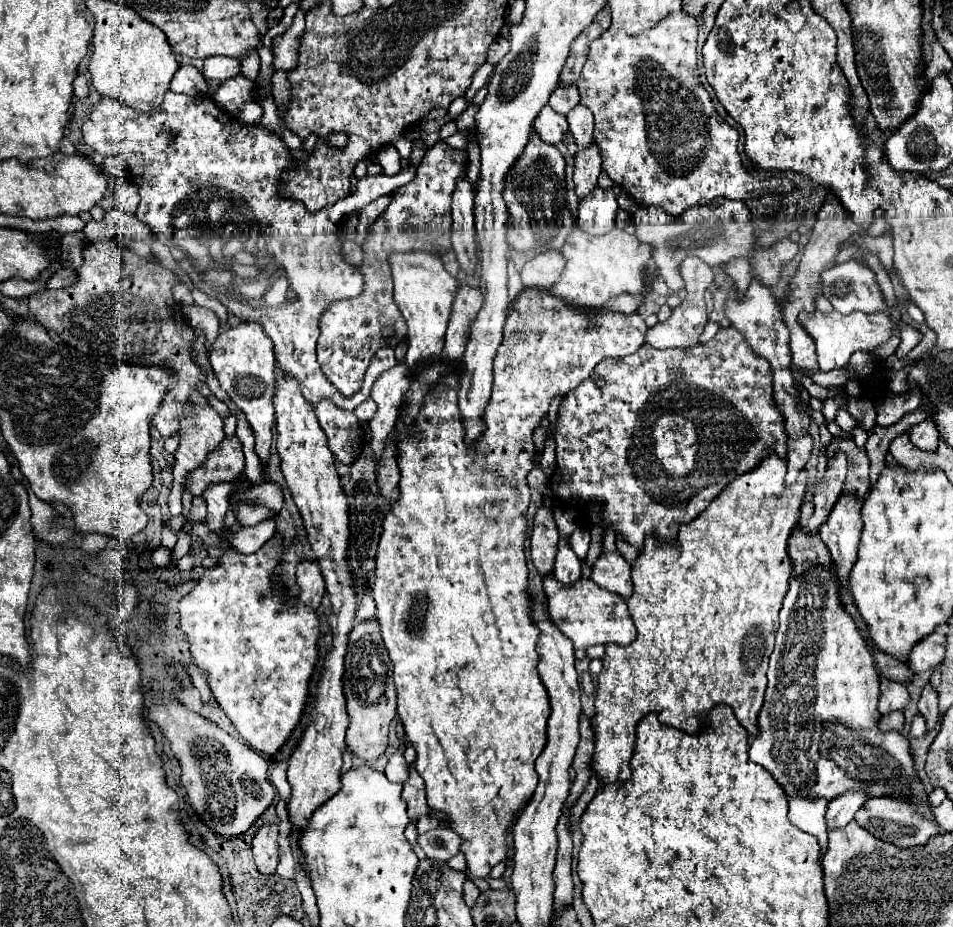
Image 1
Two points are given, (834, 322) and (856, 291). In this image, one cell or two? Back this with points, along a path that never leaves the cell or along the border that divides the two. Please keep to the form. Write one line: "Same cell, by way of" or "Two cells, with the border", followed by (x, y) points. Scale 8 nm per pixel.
Two cells, with the border (834, 310), (838, 311), (838, 313), (843, 314), (850, 314), (854, 311), (862, 311), (862, 313), (869, 314), (879, 313), (882, 311), (886, 312)

